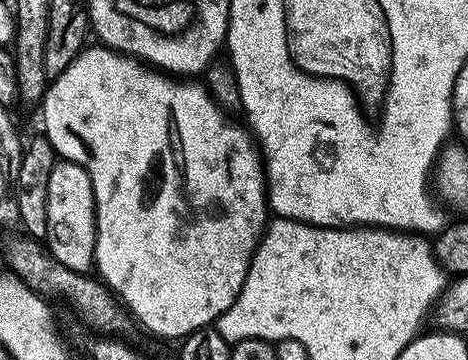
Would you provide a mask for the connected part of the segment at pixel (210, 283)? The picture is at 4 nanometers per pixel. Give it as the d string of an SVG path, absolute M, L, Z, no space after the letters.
M95 43L90 47L85 47L82 51L76 55L73 59L73 63L69 63L69 67L65 67L65 71L61 76L54 78L48 84L47 90L43 93L43 99L41 102L41 110L43 109L43 129L47 141L52 145L56 151L56 154L62 160L72 161L77 163L84 171L89 175L89 179L93 183L93 191L95 192L95 264L94 268L97 270L98 276L101 281L106 285L113 294L117 295L120 302L125 303L127 313L130 314L136 322L139 321L152 333L155 337L176 337L176 339L182 339L188 337L193 331L198 329L206 329L214 326L218 322L219 317L225 312L229 311L231 304L237 299L237 295L241 291L241 287L245 283L245 275L249 271L251 266L251 256L255 253L255 248L259 246L259 238L263 236L265 232L265 224L269 217L269 206L266 202L267 190L265 188L265 174L261 164L261 154L257 148L256 142L249 136L246 128L234 125L233 122L227 122L225 118L224 110L220 109L215 104L214 97L210 93L206 92L202 84L194 85L196 82L191 79L176 79L174 76L168 75L154 67L148 67L144 62L137 61L133 57L128 57L125 53L117 53L113 49L107 48L102 43Z

